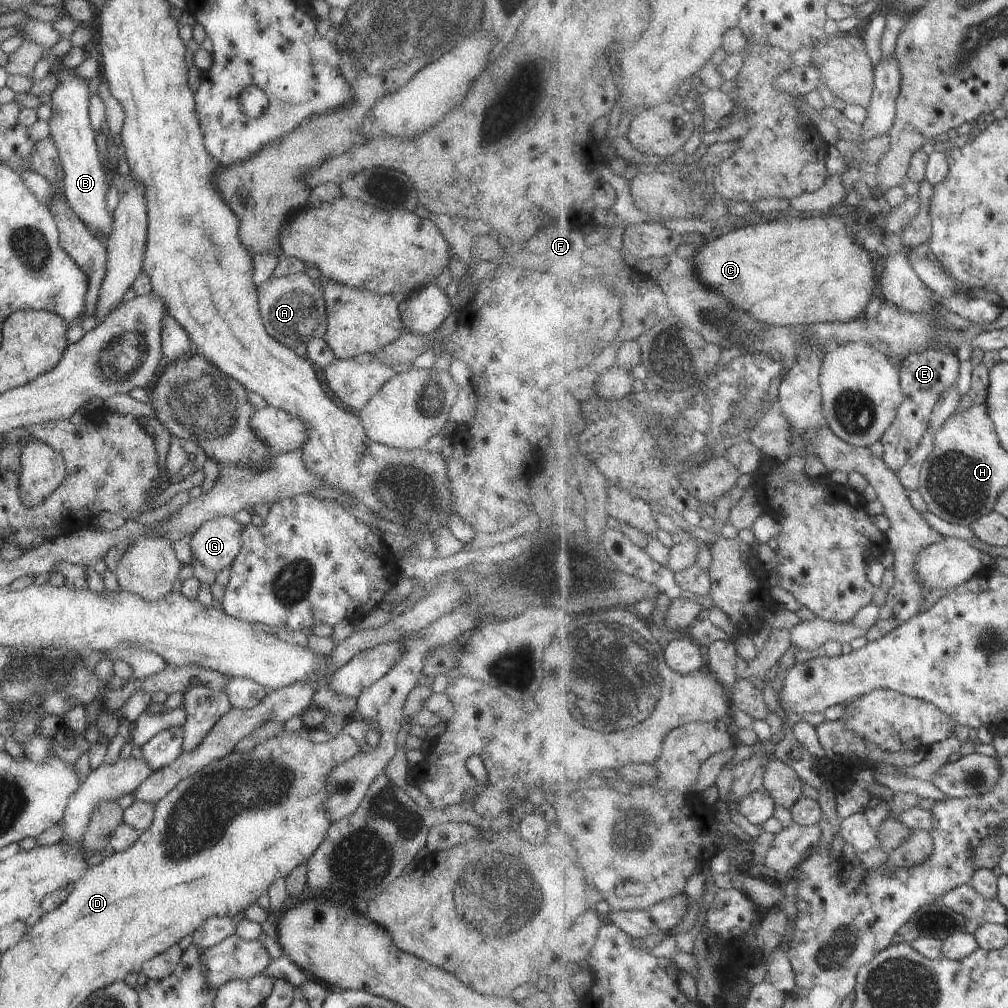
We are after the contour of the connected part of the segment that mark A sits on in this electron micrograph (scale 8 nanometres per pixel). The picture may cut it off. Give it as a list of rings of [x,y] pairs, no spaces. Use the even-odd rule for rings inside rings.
[[[306,272],[266,279],[257,287],[259,311],[268,334],[289,345],[298,356],[307,357],[307,345],[314,338],[323,338],[327,332],[327,307],[323,290]]]

